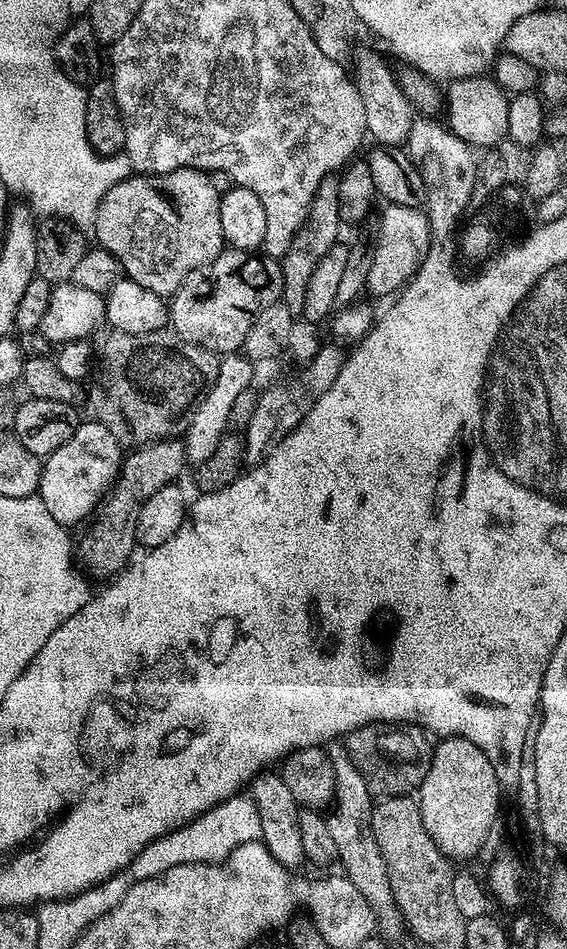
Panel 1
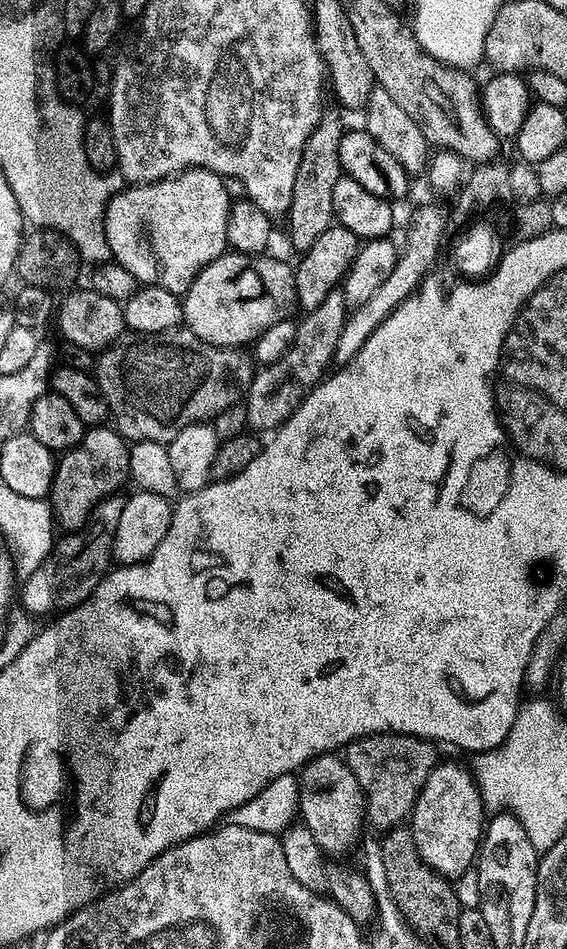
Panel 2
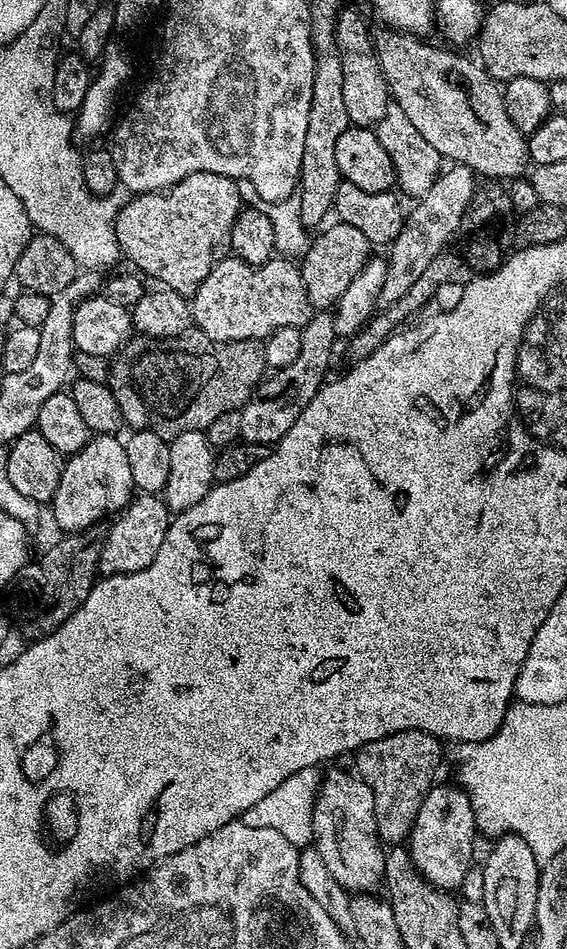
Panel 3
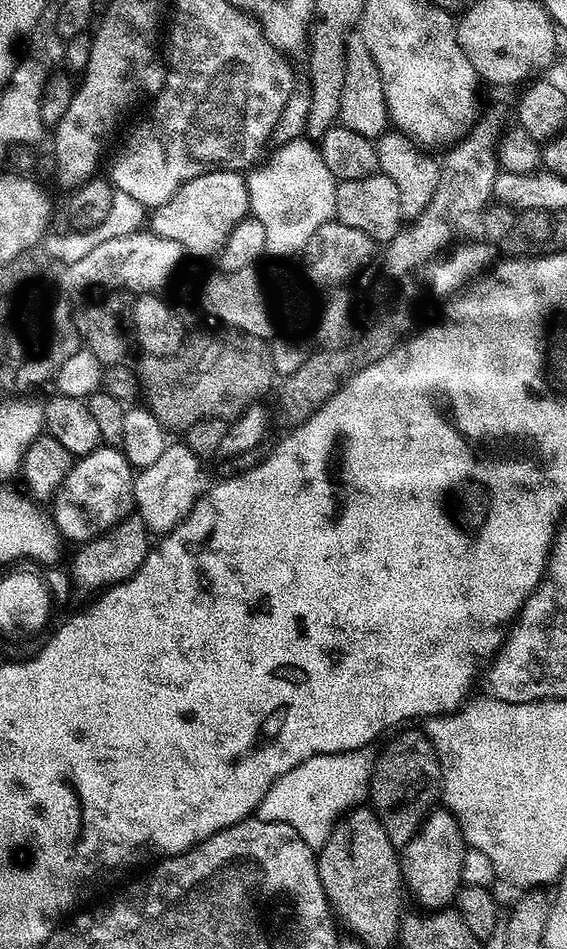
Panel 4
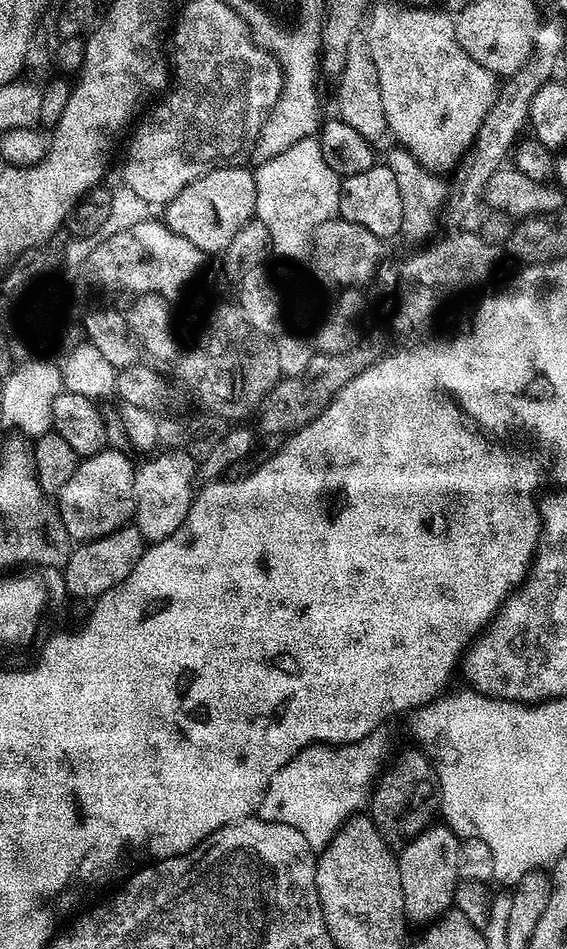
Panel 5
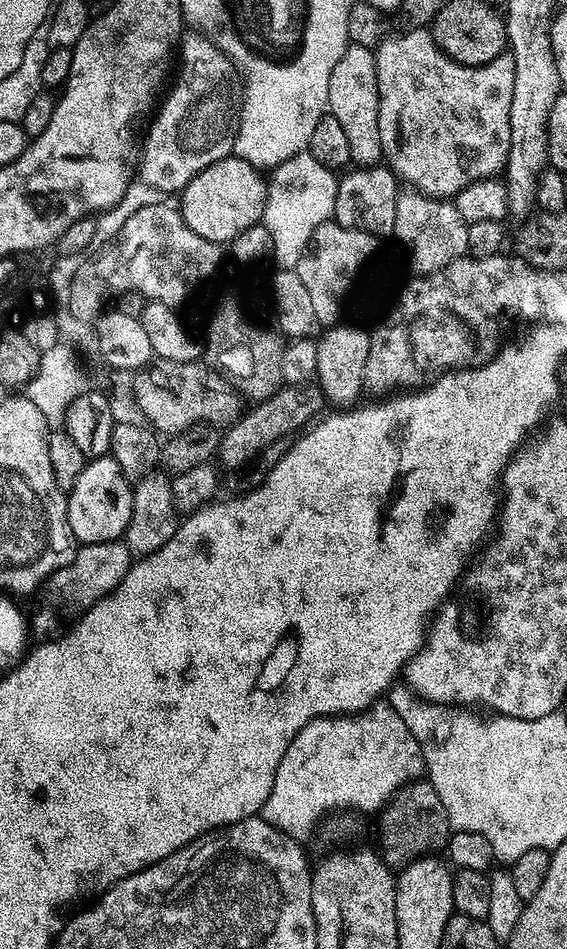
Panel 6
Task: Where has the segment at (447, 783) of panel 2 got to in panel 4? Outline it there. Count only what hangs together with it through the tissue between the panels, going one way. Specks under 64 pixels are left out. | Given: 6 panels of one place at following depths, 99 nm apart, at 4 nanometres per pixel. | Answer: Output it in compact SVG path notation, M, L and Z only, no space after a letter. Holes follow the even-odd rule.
M433 810L429 812L418 834L410 838L405 848L399 849L400 874L402 884L417 896L428 910L444 910L455 901L462 887L462 858L466 851L466 841L460 827L451 812Z

